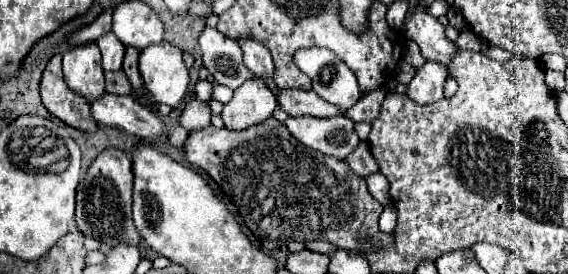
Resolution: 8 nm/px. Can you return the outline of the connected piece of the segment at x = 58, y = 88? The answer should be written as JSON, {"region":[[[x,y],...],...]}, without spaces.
{"region":[[[55,54],[43,70],[41,98],[43,106],[65,124],[79,128],[83,132],[95,132],[97,122],[89,112],[87,100],[81,94],[75,94],[71,88],[67,88],[63,80],[61,54]]]}

